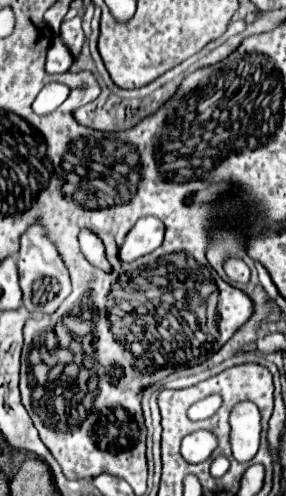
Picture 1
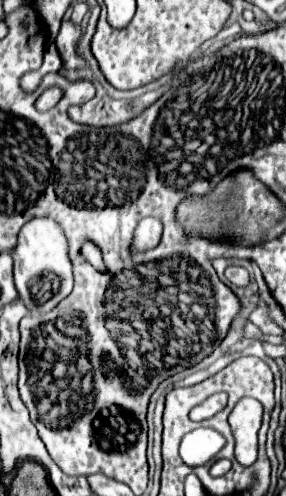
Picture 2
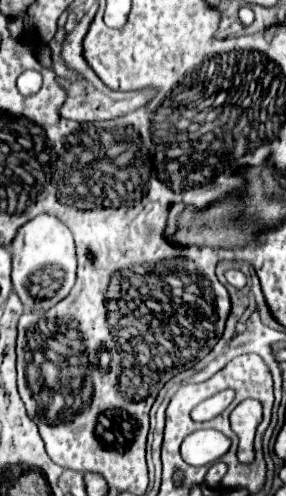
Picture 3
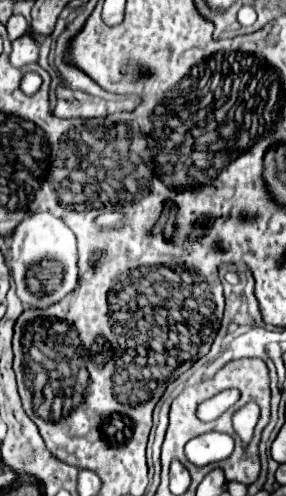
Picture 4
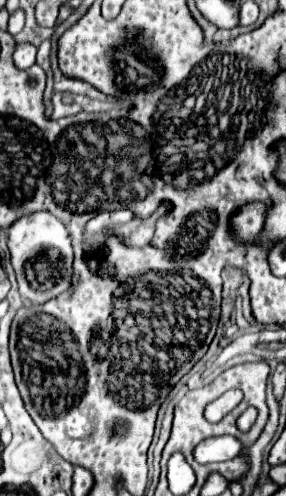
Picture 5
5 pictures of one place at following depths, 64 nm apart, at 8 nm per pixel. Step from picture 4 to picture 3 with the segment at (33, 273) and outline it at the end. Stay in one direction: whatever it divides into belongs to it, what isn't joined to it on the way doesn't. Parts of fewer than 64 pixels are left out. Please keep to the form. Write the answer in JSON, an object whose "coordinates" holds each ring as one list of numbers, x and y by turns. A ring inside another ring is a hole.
{"coordinates":[[40,214,20,226,12,244,12,284,26,310,48,310,58,304,76,280,76,248,66,224,50,214]]}

